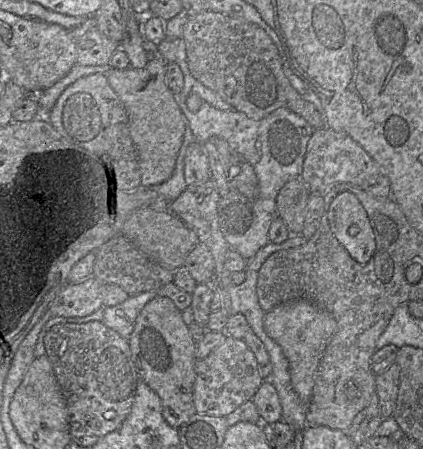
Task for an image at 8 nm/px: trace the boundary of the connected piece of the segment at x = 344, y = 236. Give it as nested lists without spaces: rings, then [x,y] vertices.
[[[350,191],[336,195],[327,211],[330,228],[337,240],[359,263],[366,263],[375,250],[374,234],[365,208]]]

